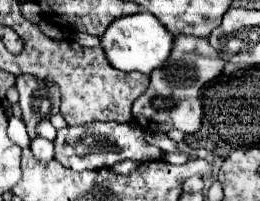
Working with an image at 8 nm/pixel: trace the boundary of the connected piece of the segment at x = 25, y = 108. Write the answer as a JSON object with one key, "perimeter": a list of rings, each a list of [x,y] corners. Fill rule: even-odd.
{"perimeter":[[[20,74],[16,76],[16,88],[20,94],[22,120],[26,124],[28,136],[36,138],[36,126],[40,124],[40,120],[58,114],[60,108],[58,86],[46,80],[38,80],[30,74]]]}

